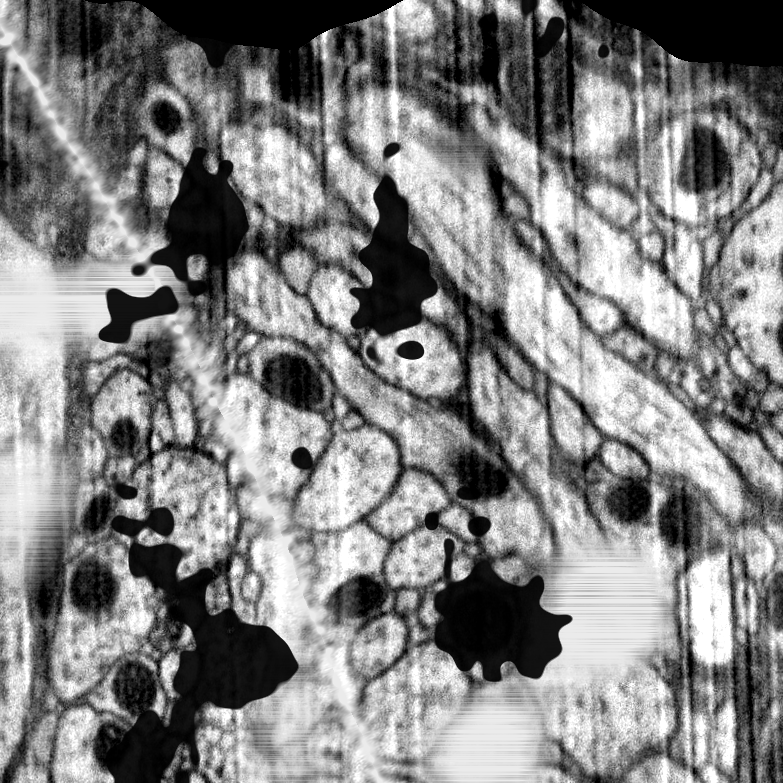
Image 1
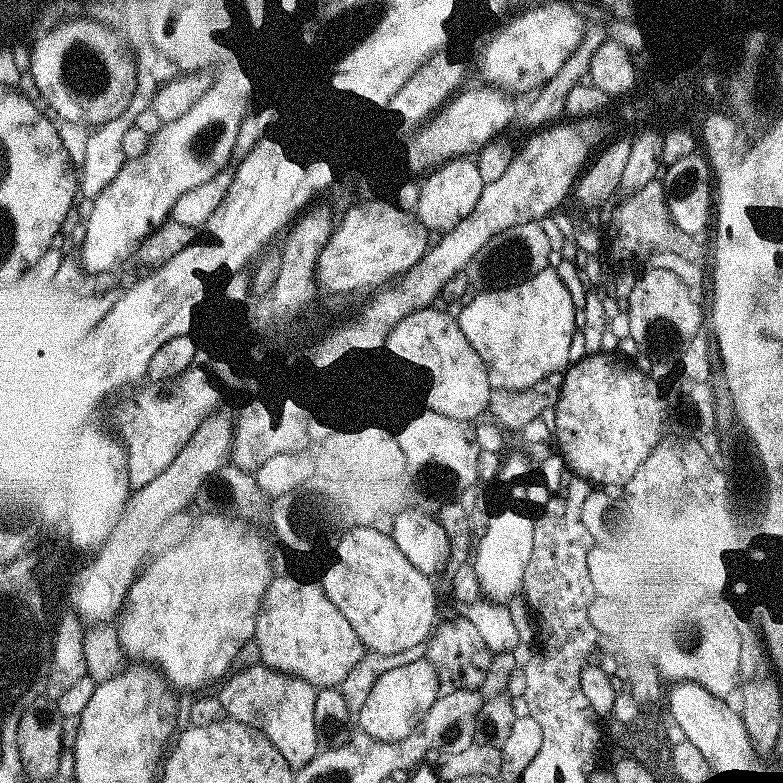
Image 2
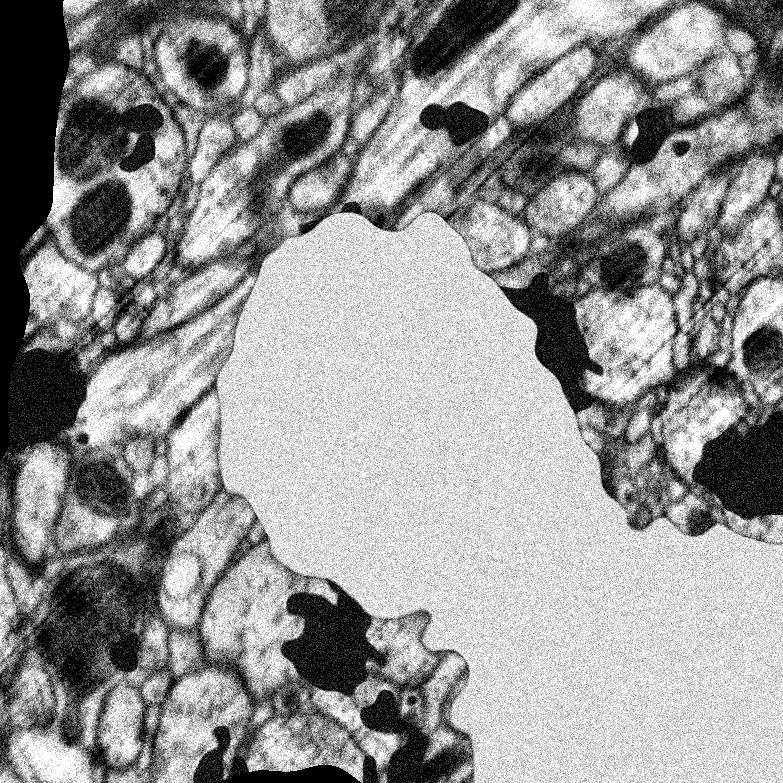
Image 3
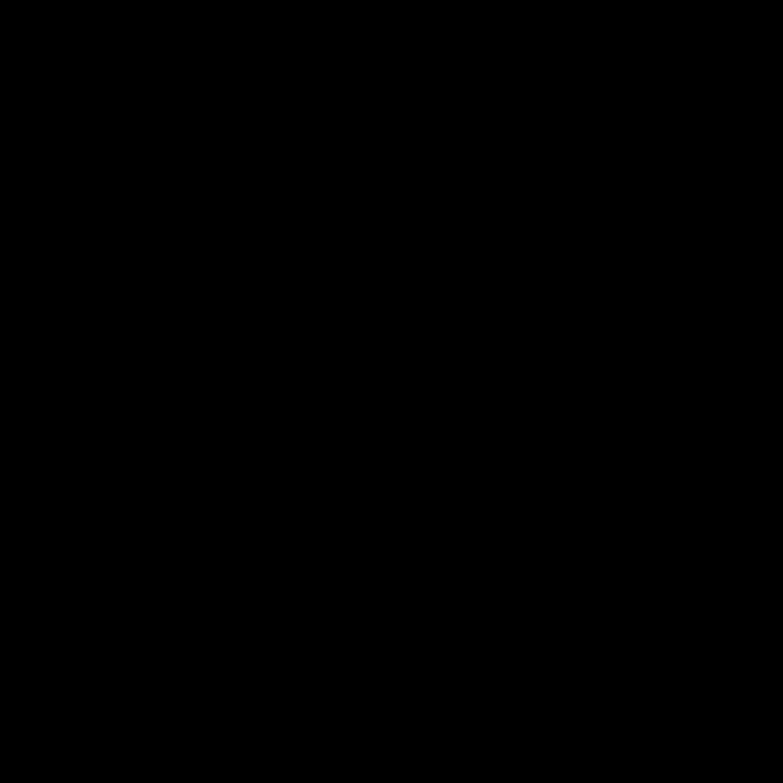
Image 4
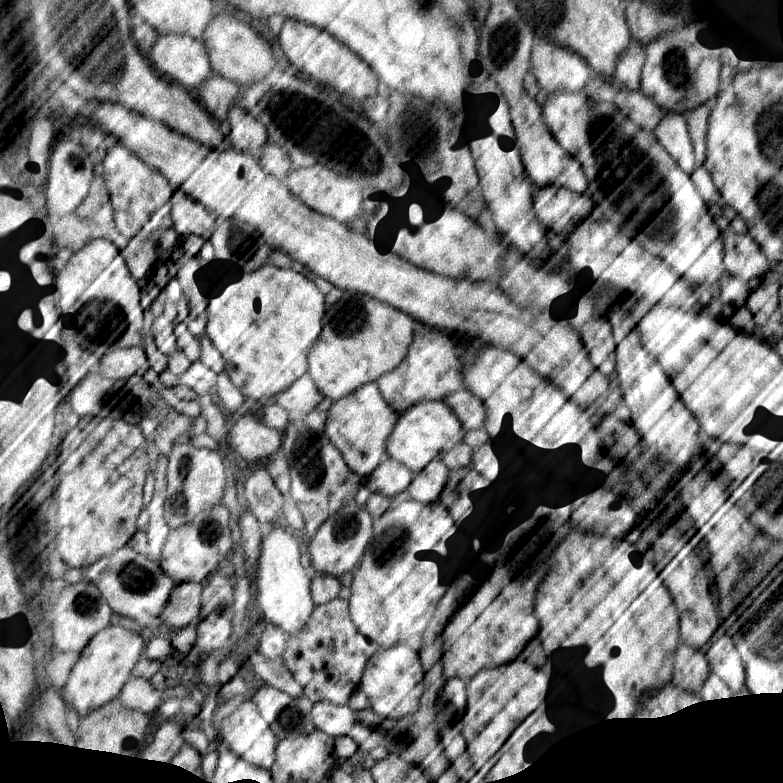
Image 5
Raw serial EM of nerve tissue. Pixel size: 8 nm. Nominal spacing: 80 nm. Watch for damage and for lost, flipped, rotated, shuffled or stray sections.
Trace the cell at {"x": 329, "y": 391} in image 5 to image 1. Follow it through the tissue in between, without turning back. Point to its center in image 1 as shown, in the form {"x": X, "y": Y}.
{"x": 356, "y": 470}

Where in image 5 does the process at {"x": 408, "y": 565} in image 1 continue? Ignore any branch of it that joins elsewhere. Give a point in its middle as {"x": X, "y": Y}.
{"x": 422, "y": 434}

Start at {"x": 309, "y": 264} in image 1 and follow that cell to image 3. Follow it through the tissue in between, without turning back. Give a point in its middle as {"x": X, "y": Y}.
{"x": 611, "y": 170}

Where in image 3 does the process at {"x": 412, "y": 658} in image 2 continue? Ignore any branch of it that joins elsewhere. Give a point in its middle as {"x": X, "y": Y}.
{"x": 436, "y": 691}

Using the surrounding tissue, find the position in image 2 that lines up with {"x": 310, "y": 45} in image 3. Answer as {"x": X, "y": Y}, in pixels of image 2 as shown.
{"x": 191, "y": 59}

